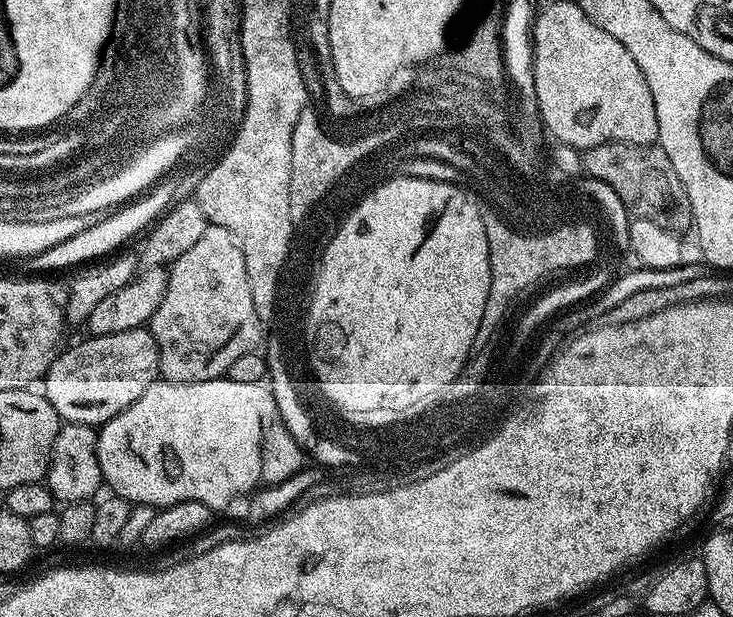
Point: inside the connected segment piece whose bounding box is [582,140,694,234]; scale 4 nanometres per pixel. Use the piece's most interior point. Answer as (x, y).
(641, 175)

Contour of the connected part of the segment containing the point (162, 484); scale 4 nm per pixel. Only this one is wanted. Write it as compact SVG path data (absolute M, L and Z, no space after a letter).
M221 378L174 384L170 380L157 379L144 391L142 398L99 425L96 453L103 483L107 487L109 484L115 495L133 506L149 504L159 510L178 502L202 502L220 510L234 503L239 496L247 497L260 484L264 416L275 412L274 394L264 382L234 382Z

